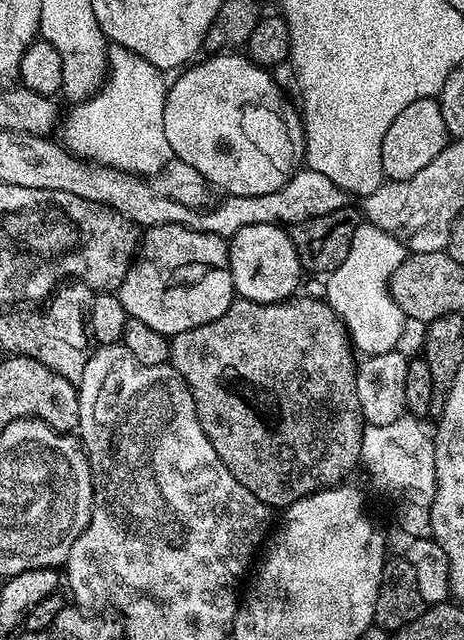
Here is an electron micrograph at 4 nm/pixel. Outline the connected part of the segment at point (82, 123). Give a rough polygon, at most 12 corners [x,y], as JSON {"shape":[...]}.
{"shape":[[109,47],[108,81],[75,103],[63,145],[149,176],[173,159],[167,79]]}

